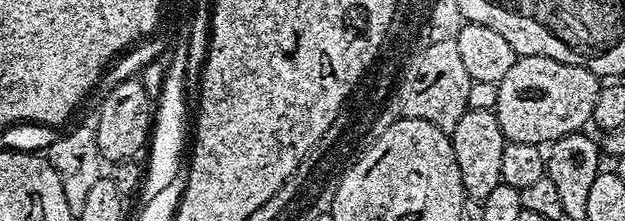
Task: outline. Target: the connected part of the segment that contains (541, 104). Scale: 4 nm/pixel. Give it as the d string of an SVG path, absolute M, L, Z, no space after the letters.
M536 55L518 56L513 69L499 82L498 97L493 108L498 124L507 143L538 143L550 144L562 135L574 135L580 130L583 122L591 119L593 109L597 105L600 76L594 75L589 69L577 65L565 65L561 61L553 61L549 57Z

